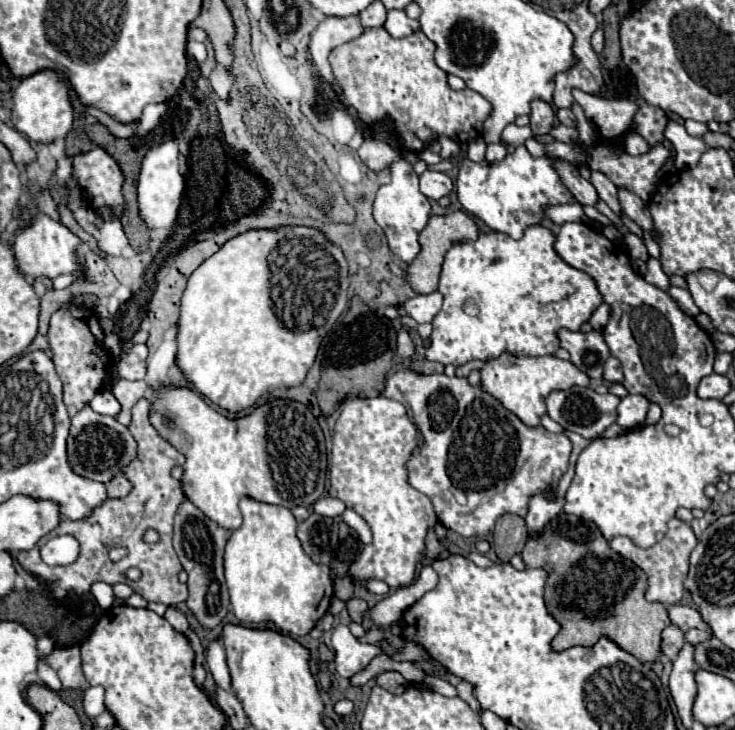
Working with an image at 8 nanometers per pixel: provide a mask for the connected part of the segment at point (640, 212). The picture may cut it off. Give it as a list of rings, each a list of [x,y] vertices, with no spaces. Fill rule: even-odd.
[[[624,187],[618,189],[618,199],[620,199],[622,211],[624,211],[632,221],[636,221],[642,229],[650,231],[650,233],[654,235],[654,239],[658,241],[658,235],[654,233],[654,227],[652,227],[652,217],[650,217],[648,205],[646,205],[642,199],[638,199],[638,195],[634,195],[632,191],[628,191],[628,189],[624,189]]]

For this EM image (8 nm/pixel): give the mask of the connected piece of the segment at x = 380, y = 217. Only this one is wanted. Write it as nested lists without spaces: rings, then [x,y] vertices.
[[[398,159],[388,169],[390,169],[390,183],[380,185],[380,189],[378,189],[378,195],[374,201],[374,219],[382,227],[390,249],[402,261],[410,263],[410,261],[414,261],[414,257],[420,251],[418,235],[428,223],[430,203],[428,203],[426,195],[422,195],[418,189],[418,175],[414,173],[412,163],[408,163],[406,159]]]

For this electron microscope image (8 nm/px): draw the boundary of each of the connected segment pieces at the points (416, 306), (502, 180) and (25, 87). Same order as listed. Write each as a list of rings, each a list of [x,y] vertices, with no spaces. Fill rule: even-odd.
[[[438,291],[428,293],[428,295],[416,295],[404,303],[406,313],[416,321],[416,323],[432,323],[434,315],[442,307],[442,295]]]
[[[524,145],[516,147],[512,155],[506,155],[502,161],[494,163],[474,163],[470,159],[464,159],[460,163],[456,187],[458,201],[466,213],[476,213],[476,217],[486,227],[510,237],[522,237],[526,227],[540,223],[544,217],[542,207],[574,201],[572,193],[554,171],[552,161],[546,157],[532,157]]]
[[[46,69],[22,79],[12,95],[12,101],[12,125],[30,141],[52,143],[56,139],[64,139],[72,127],[72,105],[68,99],[68,89],[62,81],[62,75],[56,71]]]

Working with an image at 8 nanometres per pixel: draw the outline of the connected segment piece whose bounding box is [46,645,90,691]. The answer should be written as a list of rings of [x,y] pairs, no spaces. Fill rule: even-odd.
[[[76,645],[68,647],[68,649],[56,647],[46,657],[46,661],[58,671],[58,677],[64,687],[82,689],[82,691],[86,691],[90,687],[90,683],[86,681],[86,677],[82,673],[82,657],[80,657],[80,649]]]

